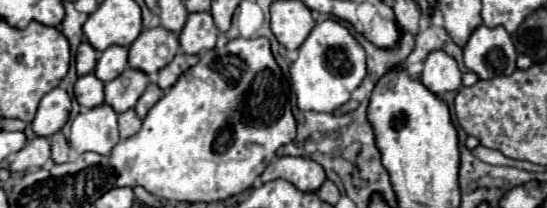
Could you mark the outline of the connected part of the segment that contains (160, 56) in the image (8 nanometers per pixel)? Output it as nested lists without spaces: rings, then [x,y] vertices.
[[[154,27],[142,31],[138,39],[130,45],[128,65],[152,77],[162,67],[166,67],[166,63],[170,63],[170,59],[174,59],[176,53],[178,53],[176,35],[162,27]]]

